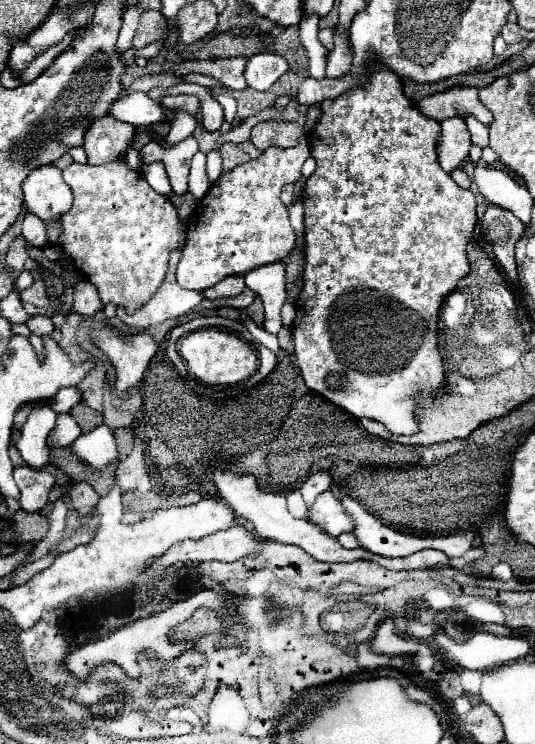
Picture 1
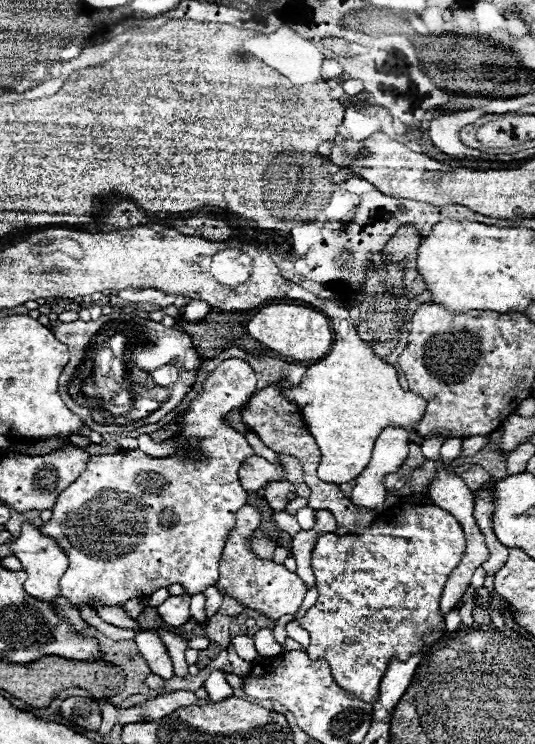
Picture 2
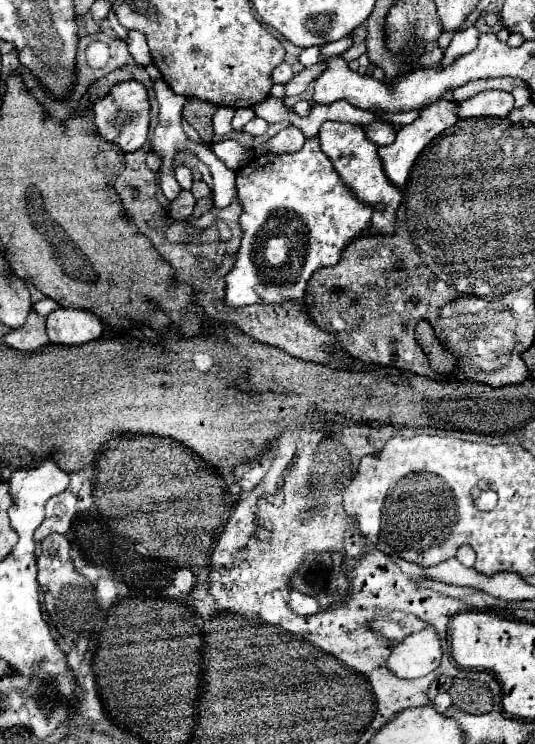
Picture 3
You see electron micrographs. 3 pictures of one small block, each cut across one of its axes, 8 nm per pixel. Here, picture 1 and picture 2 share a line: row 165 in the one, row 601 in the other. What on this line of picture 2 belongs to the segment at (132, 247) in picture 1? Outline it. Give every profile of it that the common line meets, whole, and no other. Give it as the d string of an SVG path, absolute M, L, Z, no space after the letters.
M228 358L220 362L220 366L204 380L202 390L190 402L188 412L182 414L176 436L182 438L186 446L192 446L194 452L200 452L200 460L188 456L186 450L164 458L140 456L140 450L92 456L78 480L60 492L52 508L52 520L40 530L46 536L62 538L62 548L70 558L70 566L60 580L60 588L72 606L82 602L92 606L92 598L104 600L104 604L126 604L132 598L146 598L158 588L172 584L182 584L186 594L194 596L216 584L218 562L228 532L236 524L236 512L248 504L248 492L238 482L238 468L246 456L254 454L246 438L224 422L224 416L232 408L246 406L254 394L256 374L246 360Z

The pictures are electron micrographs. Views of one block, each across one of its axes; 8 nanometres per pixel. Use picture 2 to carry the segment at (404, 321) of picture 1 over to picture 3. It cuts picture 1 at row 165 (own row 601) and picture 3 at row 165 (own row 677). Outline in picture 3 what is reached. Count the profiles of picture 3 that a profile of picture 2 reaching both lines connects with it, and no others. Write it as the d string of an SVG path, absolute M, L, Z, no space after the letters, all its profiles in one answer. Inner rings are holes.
M324 122L318 136L320 136L322 152L332 160L332 164L338 170L338 176L346 184L346 188L358 200L362 200L364 204L374 208L368 232L394 234L394 230L396 230L396 210L398 210L400 200L402 200L402 190L398 186L394 186L388 180L388 176L384 174L382 160L378 156L378 146L368 140L362 126L344 124L344 122ZM378 204L384 204L384 208L380 210Z

